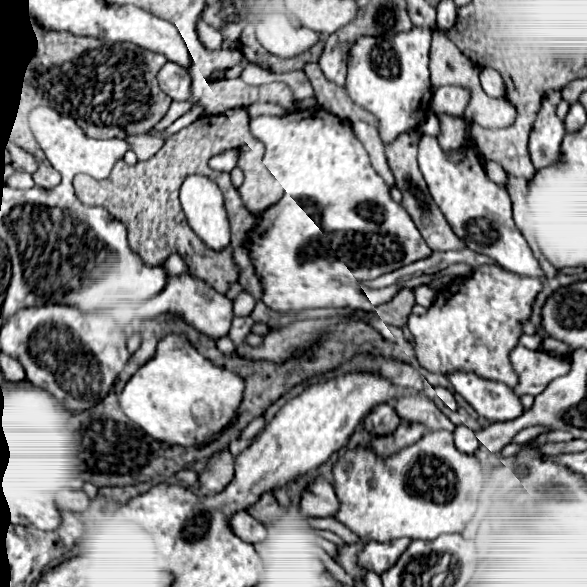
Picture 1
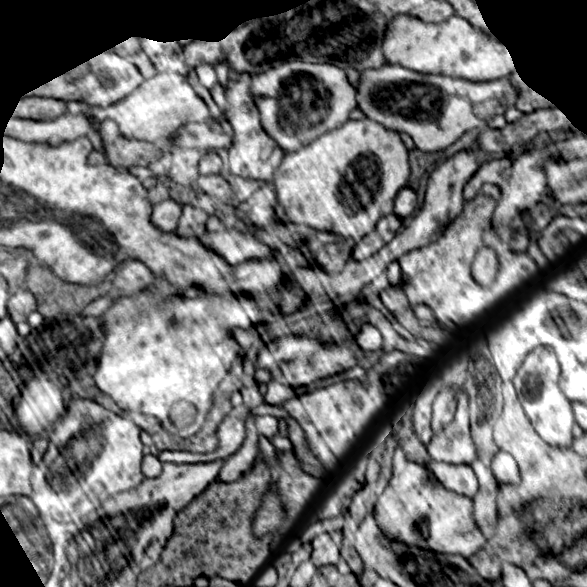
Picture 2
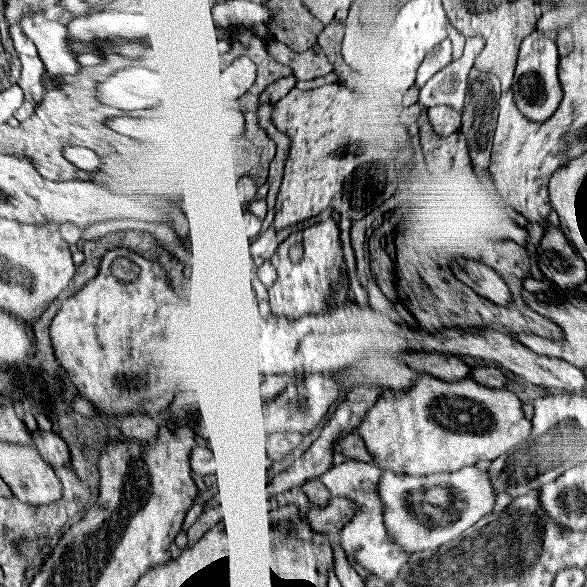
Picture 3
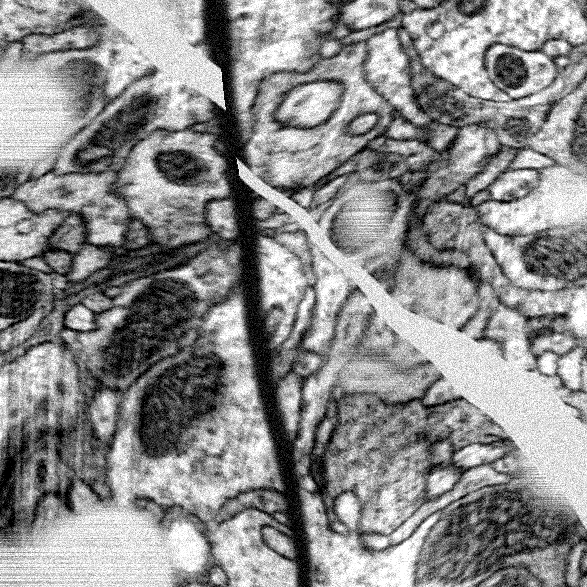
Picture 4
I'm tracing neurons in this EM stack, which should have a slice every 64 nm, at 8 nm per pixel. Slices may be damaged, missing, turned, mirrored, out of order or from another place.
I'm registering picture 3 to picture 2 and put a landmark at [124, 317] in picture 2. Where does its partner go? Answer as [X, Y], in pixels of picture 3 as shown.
[110, 385]

